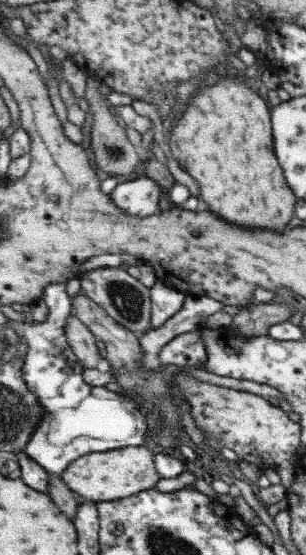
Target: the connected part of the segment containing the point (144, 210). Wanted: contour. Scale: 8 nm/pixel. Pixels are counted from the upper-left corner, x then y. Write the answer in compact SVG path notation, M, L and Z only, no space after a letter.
M147 175L122 179L109 194L115 207L133 217L149 217L164 206L161 187Z

